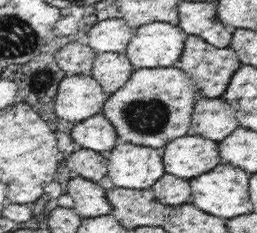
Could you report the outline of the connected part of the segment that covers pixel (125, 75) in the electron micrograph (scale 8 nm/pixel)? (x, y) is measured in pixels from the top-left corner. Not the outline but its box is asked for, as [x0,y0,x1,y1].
[90,52,132,96]

